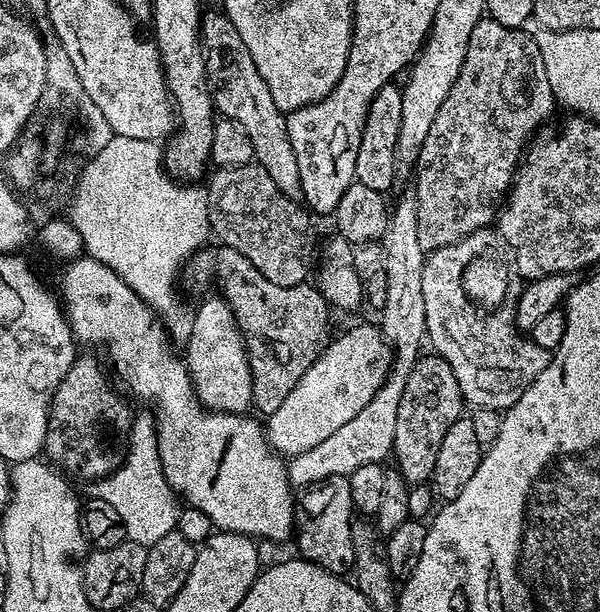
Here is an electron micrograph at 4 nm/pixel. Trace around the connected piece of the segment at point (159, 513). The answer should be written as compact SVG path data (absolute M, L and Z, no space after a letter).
M141 415L138 419L136 416L132 420L129 437L129 451L127 447L127 454L110 475L92 484L91 495L92 498L107 501L107 505L112 505L115 513L119 513L119 521L123 521L125 538L128 542L148 548L153 542L176 528L179 499L169 488L169 483L161 472L154 416Z

